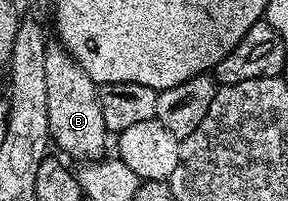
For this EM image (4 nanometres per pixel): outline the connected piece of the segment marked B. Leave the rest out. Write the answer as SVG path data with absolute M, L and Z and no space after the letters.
M58 42L48 43L45 50L45 90L49 93L49 130L54 147L56 144L78 162L100 159L109 139L105 118L101 118L100 89Z

